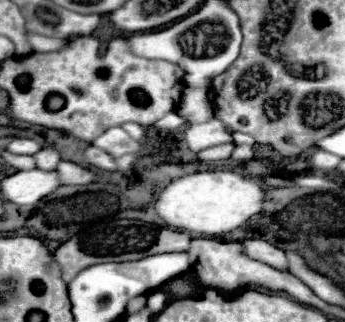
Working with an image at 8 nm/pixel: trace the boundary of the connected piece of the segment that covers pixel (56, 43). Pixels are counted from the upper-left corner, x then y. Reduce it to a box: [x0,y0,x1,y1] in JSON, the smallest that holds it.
[26,32,68,52]

